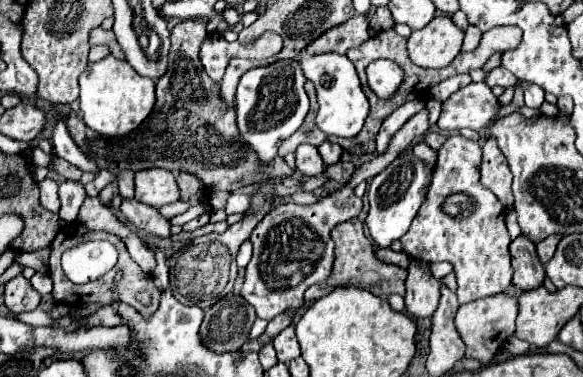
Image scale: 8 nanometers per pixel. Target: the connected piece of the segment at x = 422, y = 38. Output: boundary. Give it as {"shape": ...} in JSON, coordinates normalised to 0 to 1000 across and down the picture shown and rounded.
{"shape":[[[748,42],[731,74],[710,80],[700,101],[703,159],[724,180],[762,180],[792,133],[796,80],[768,42]]]}

